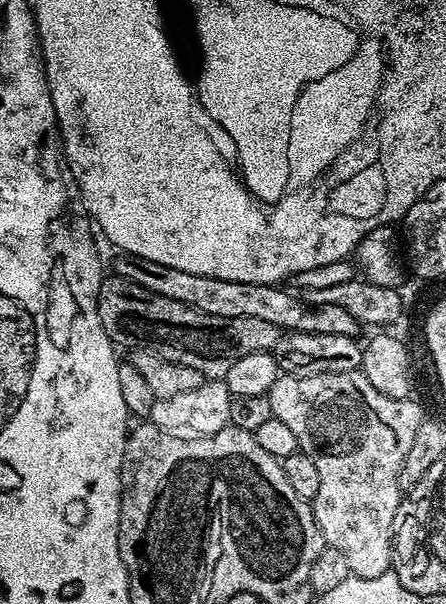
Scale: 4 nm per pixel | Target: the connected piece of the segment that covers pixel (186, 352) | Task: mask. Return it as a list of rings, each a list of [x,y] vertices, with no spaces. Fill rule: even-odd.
[[[105,276],[101,279],[101,287],[97,293],[97,315],[107,336],[118,347],[155,348],[159,356],[196,368],[209,380],[224,379],[225,374],[231,372],[231,364],[235,364],[235,360],[243,360],[243,356],[251,356],[251,352],[276,351],[277,342],[283,337],[279,327],[267,324],[267,320],[207,316],[207,312],[199,312],[187,304],[179,304],[179,300],[167,300],[167,296],[147,292],[147,288],[139,288],[139,284],[131,284],[131,280],[116,276]]]

